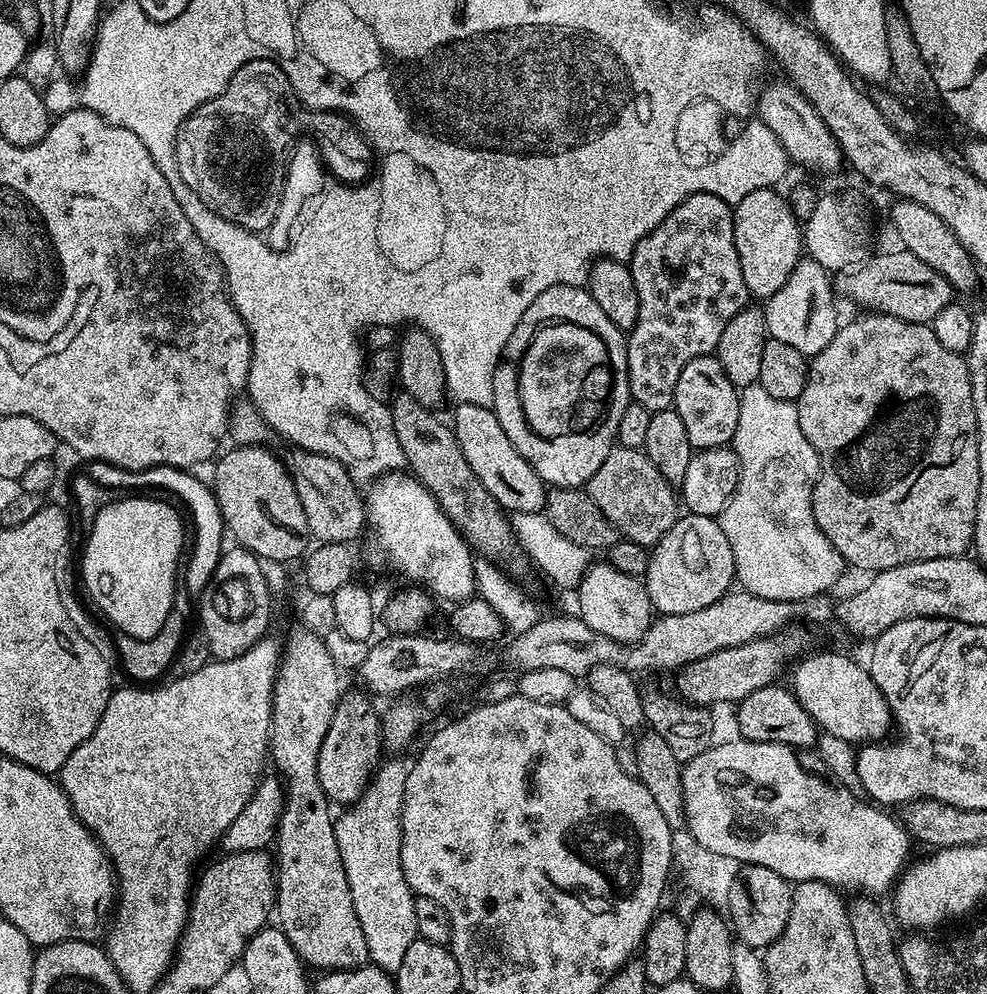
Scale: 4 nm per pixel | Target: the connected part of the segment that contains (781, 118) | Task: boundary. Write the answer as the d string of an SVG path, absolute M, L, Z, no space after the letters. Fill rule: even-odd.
M768 84L758 92L754 108L758 113L759 123L765 124L778 138L786 150L793 165L801 164L804 168L817 168L820 172L836 172L842 168L842 153L832 131L822 122L814 106L793 84ZM760 112L760 116L759 116Z

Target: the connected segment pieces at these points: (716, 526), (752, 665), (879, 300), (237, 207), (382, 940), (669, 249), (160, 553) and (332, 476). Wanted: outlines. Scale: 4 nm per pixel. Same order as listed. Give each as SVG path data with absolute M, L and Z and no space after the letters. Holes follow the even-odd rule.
M681 515L666 530L666 534L657 544L651 545L648 553L648 569L642 577L644 589L650 594L653 609L659 615L689 614L696 610L703 610L711 603L729 593L736 580L736 567L734 566L734 552L730 550L730 542L726 534L722 534L722 526L715 516Z
M789 626L772 636L748 641L733 648L718 649L709 656L692 661L675 673L675 695L686 704L713 706L712 704L735 705L745 700L754 690L762 690L767 684L777 683L780 671L787 669L797 658L809 651L808 632L804 626Z
M903 250L884 252L877 260L875 258L869 259L863 266L849 271L844 278L845 294L854 303L861 304L864 307L861 309L885 312L888 316L902 318L911 324L931 325L936 316L942 314L942 310L946 310L946 306L953 303L954 300L954 289L949 280L942 274L938 274L938 270L926 266L926 262L922 262L922 258L914 258L914 254Z
M252 59L232 73L222 94L200 105L196 113L199 121L212 121L212 128L203 128L197 123L194 134L210 130L208 140L214 142L210 152L216 154L216 158L190 160L192 188L206 200L210 210L241 229L266 226L274 214L284 144L300 124L300 118L293 110L289 87L289 79L276 61ZM282 124L290 124L290 128L282 130Z
M385 759L356 803L335 817L338 854L342 854L342 866L346 866L346 882L350 882L354 914L362 922L369 961L389 974L402 966L402 957L418 938L414 922L416 896L406 882L406 874L402 874L402 798L408 769L398 760Z
M699 192L674 206L661 224L634 246L630 267L638 290L638 322L626 336L628 394L652 413L672 408L674 386L678 386L678 374L686 362L713 355L726 322L749 307L734 246L733 211L733 205L722 198Z
M128 494L128 497L117 498L112 503L100 511L98 518L94 518L91 528L87 529L86 536L88 541L84 544L84 588L88 591L88 596L94 603L100 607L100 612L113 624L117 629L117 633L125 636L133 636L134 638L154 638L158 634L158 630L162 630L162 622L166 622L166 618L172 611L176 600L176 567L181 567L182 556L180 560L180 551L185 551L186 540L184 544L184 528L186 532L186 524L180 521L180 516L167 504L164 500L151 500L148 494Z
M295 446L287 449L288 456L283 457L286 470L294 482L294 490L298 490L298 502L302 502L302 510L306 510L308 531L313 541L320 544L348 544L366 532L366 500L355 480L350 478L346 466L329 456L317 452L307 452L305 448Z

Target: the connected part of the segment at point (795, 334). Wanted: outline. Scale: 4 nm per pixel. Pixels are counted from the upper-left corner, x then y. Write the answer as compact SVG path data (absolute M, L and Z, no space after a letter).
M801 258L782 290L774 294L763 305L764 321L771 339L786 342L786 346L794 346L803 356L809 358L826 350L830 338L834 338L836 329L840 327L841 317L836 317L836 296L832 293L833 277L830 272L811 258Z

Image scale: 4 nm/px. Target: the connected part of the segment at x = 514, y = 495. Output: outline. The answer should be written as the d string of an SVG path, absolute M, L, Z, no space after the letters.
M473 404L455 405L456 413L450 419L450 427L456 433L458 446L466 458L470 470L474 470L478 482L490 490L490 498L494 498L504 509L505 513L516 512L543 513L544 503L548 497L548 488L544 480L538 478L534 466L526 462L522 454L506 438L506 430L502 430L502 422L498 422L495 412L486 406Z

